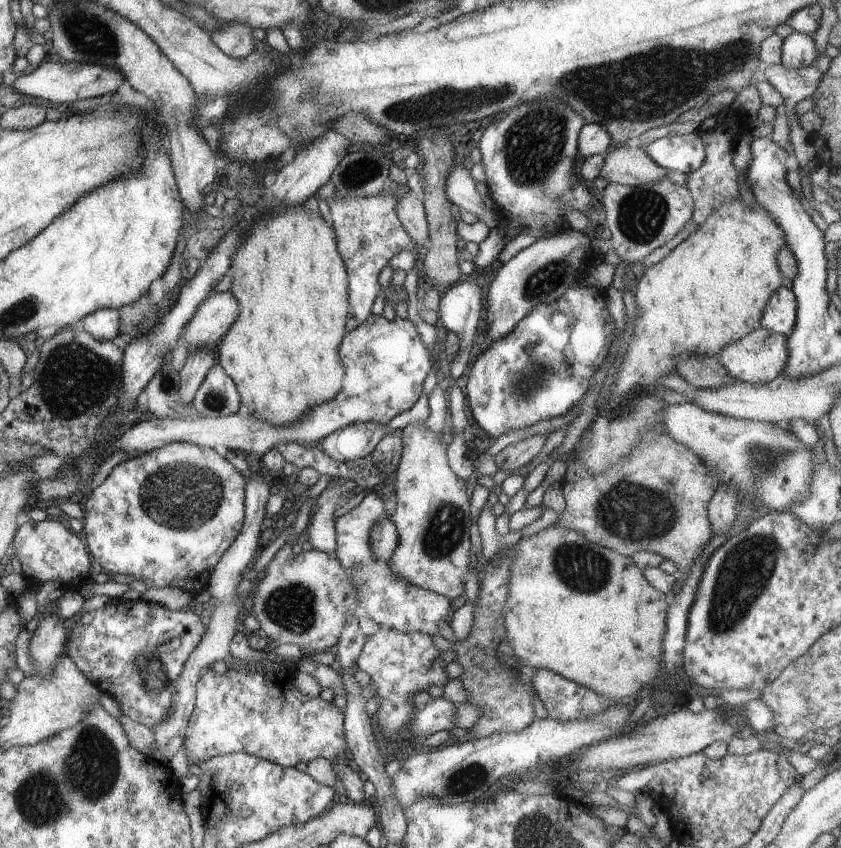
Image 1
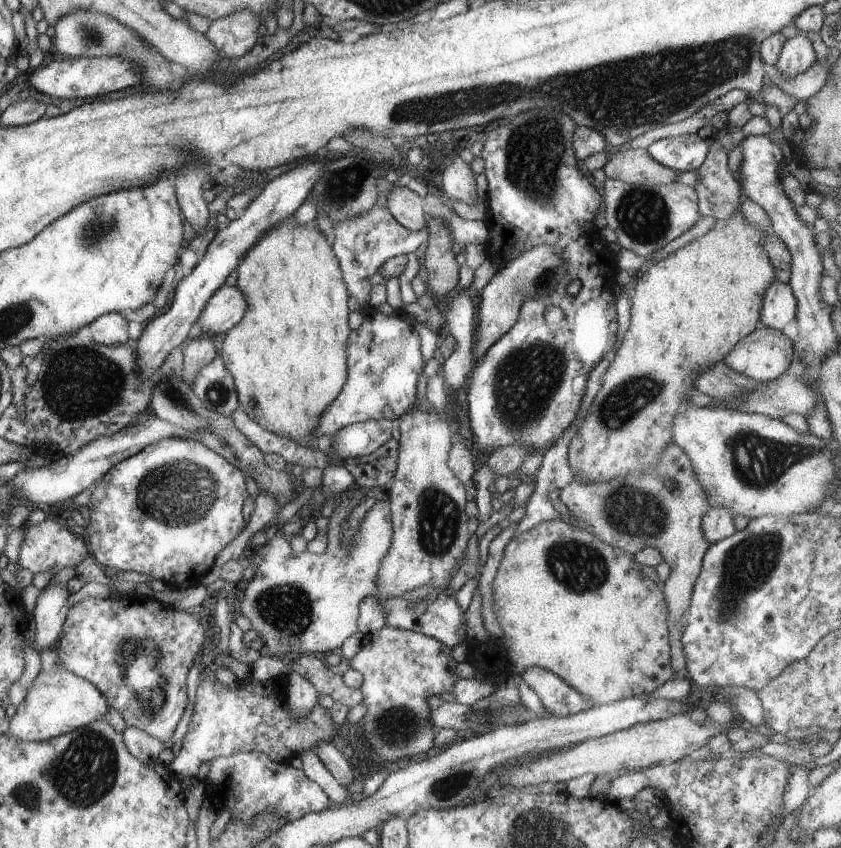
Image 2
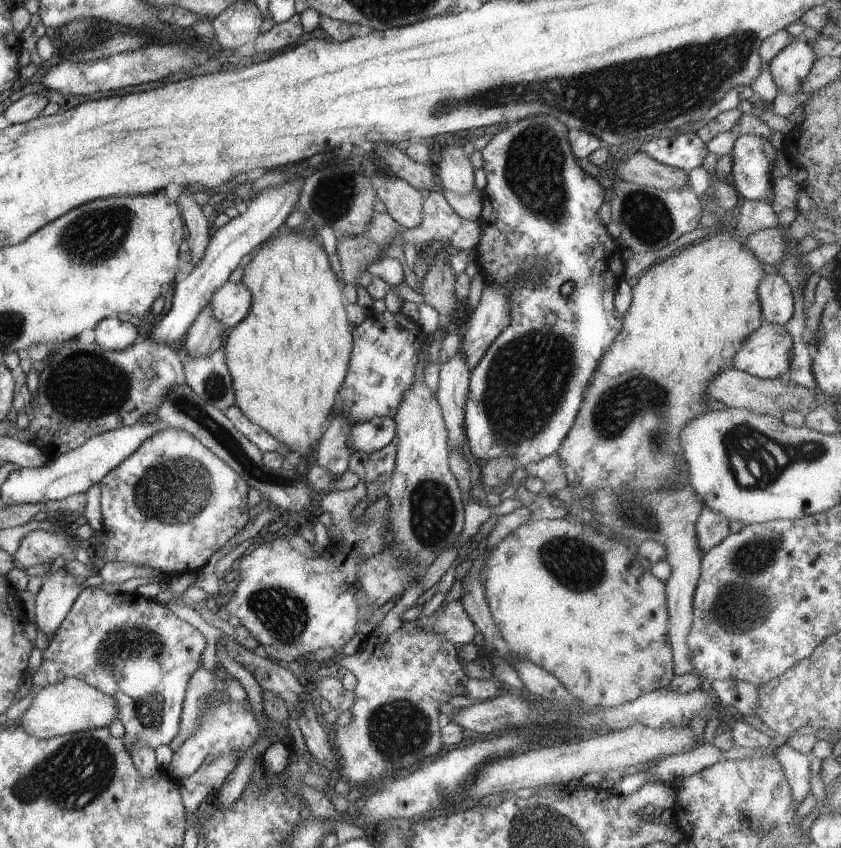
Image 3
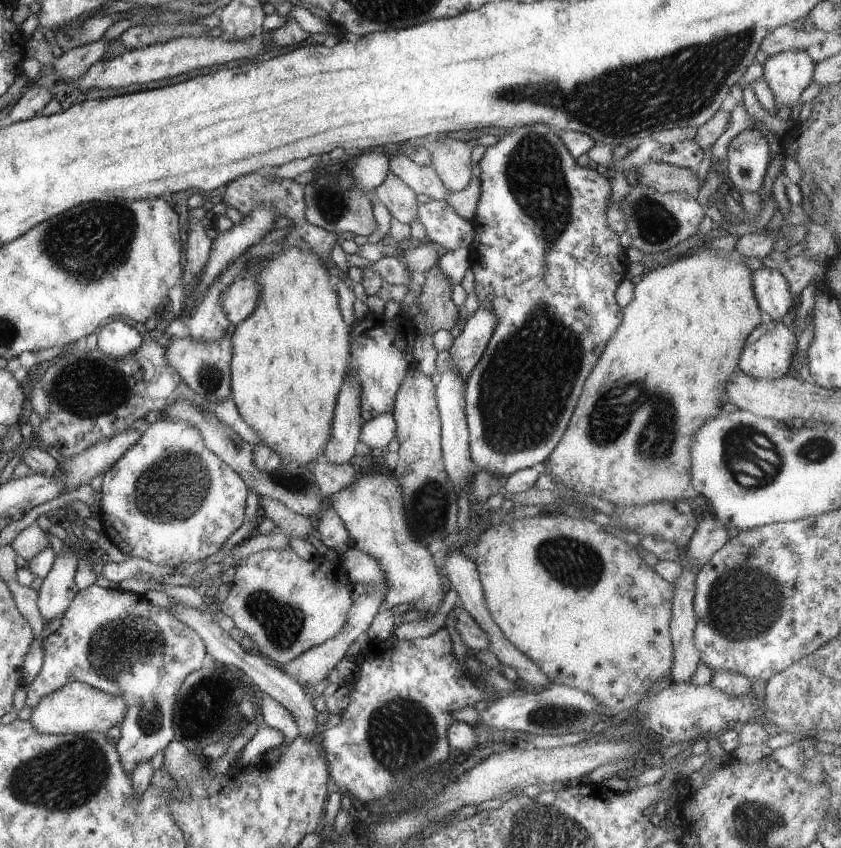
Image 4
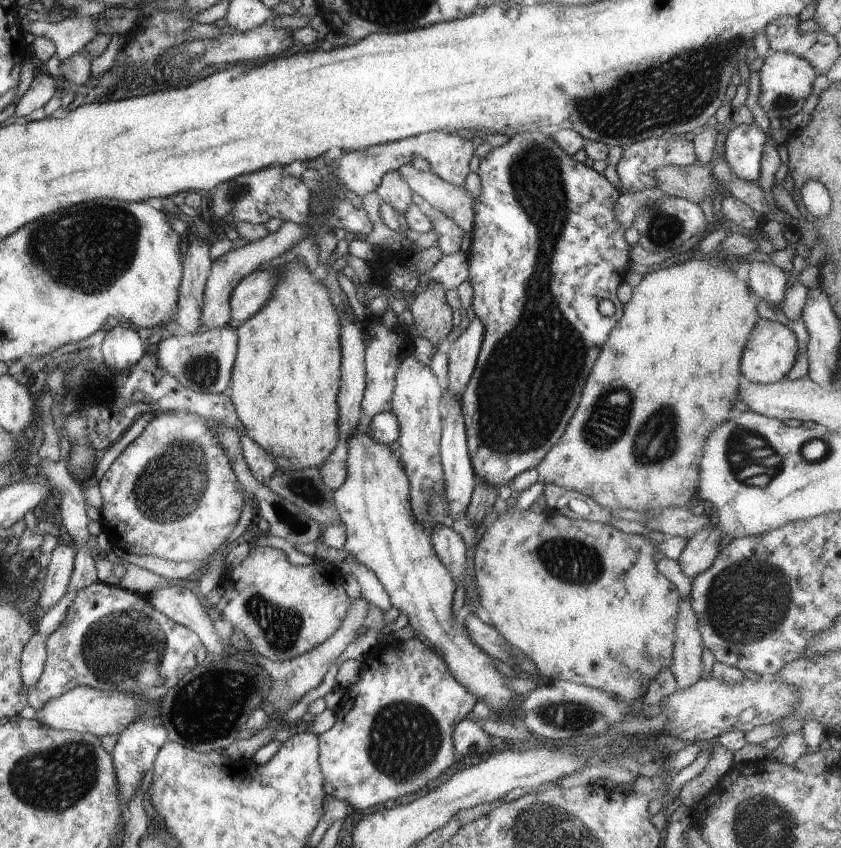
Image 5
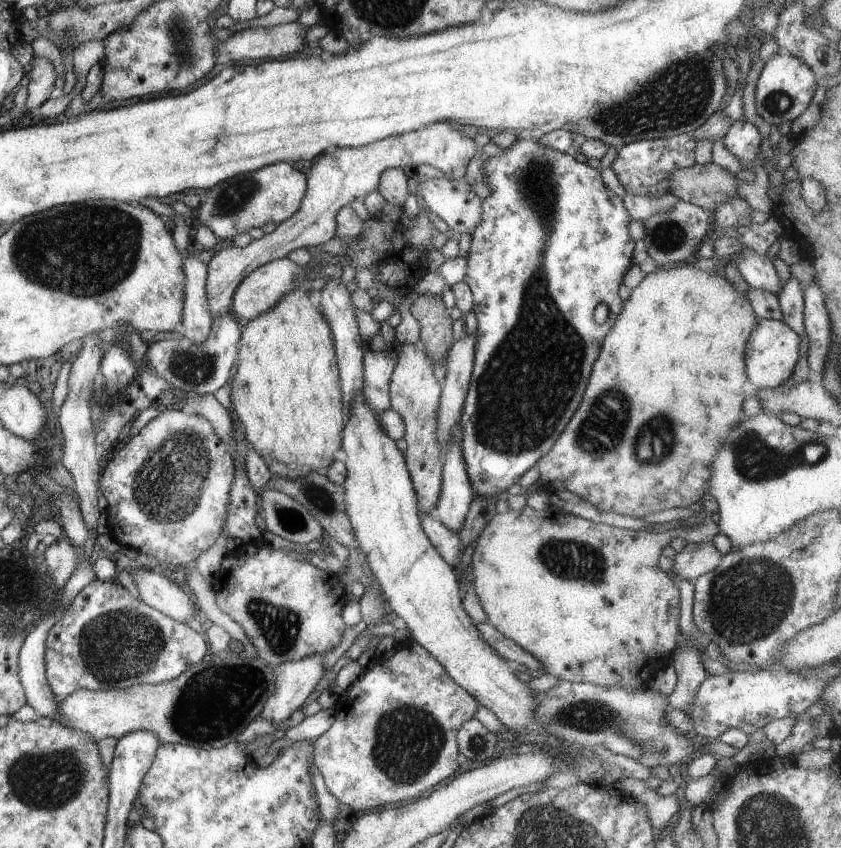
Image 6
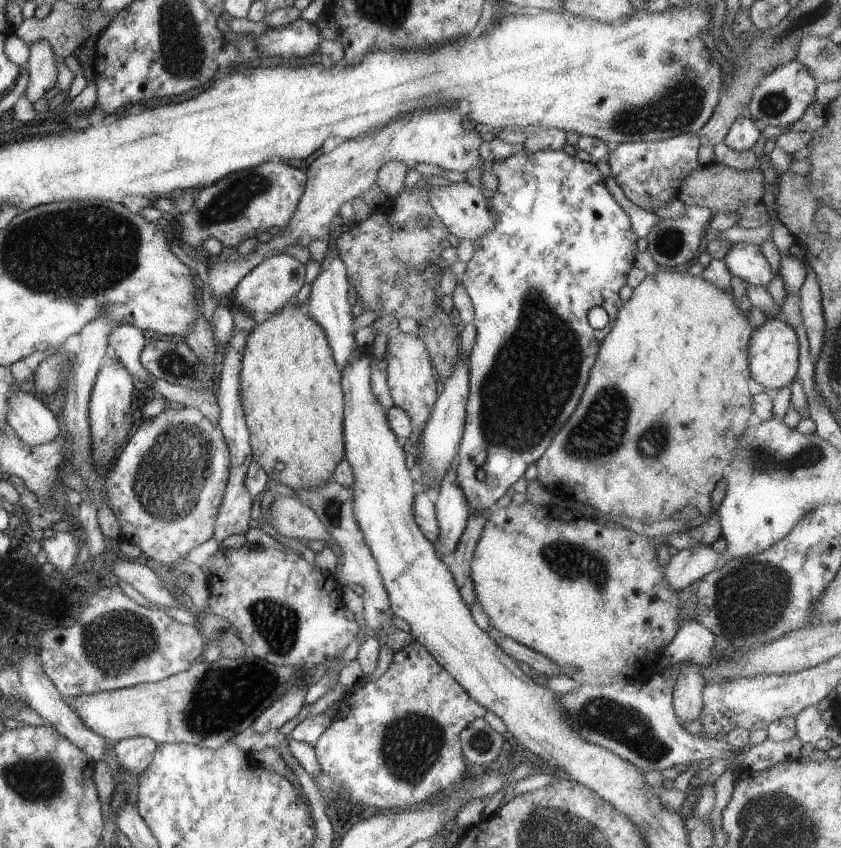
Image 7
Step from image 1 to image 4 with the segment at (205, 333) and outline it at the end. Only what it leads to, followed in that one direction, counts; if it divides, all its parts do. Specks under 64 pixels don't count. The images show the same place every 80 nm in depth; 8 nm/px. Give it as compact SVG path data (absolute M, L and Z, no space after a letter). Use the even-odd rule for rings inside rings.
M243 275L223 292L221 303L232 326L244 322L256 310L260 291L256 277Z

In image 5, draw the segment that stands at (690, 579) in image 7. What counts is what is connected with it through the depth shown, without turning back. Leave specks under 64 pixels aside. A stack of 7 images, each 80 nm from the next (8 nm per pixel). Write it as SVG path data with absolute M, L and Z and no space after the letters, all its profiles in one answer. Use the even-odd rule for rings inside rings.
M713 520L708 527L687 540L677 562L685 576L693 579L703 573L714 562L720 550L720 541L724 534Z

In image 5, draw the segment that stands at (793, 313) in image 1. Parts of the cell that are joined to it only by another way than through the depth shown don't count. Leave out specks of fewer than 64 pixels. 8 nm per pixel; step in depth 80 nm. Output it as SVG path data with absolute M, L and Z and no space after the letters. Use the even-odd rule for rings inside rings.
M750 262L749 278L747 285L755 298L760 298L770 304L779 306L786 292L789 278L771 262Z

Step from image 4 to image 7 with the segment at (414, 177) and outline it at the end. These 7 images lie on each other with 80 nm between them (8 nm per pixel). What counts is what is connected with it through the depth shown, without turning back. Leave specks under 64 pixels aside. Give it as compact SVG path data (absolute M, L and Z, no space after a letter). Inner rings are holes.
M468 181L453 183L447 187L435 186L430 191L429 199L442 224L460 241L466 238L474 242L490 234L494 228L497 212L492 208L491 200L484 196L480 188Z

